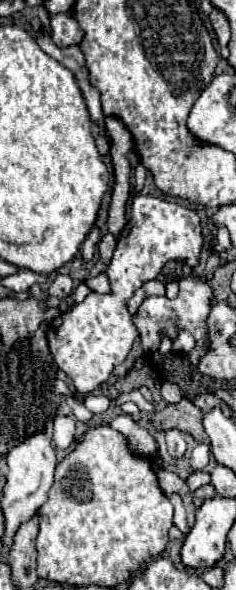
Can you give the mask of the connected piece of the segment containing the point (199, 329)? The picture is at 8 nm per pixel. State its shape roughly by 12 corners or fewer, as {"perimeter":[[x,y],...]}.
{"perimeter":[[179,280],[179,296],[145,298],[133,316],[143,348],[157,350],[161,332],[207,334],[211,286]]}

